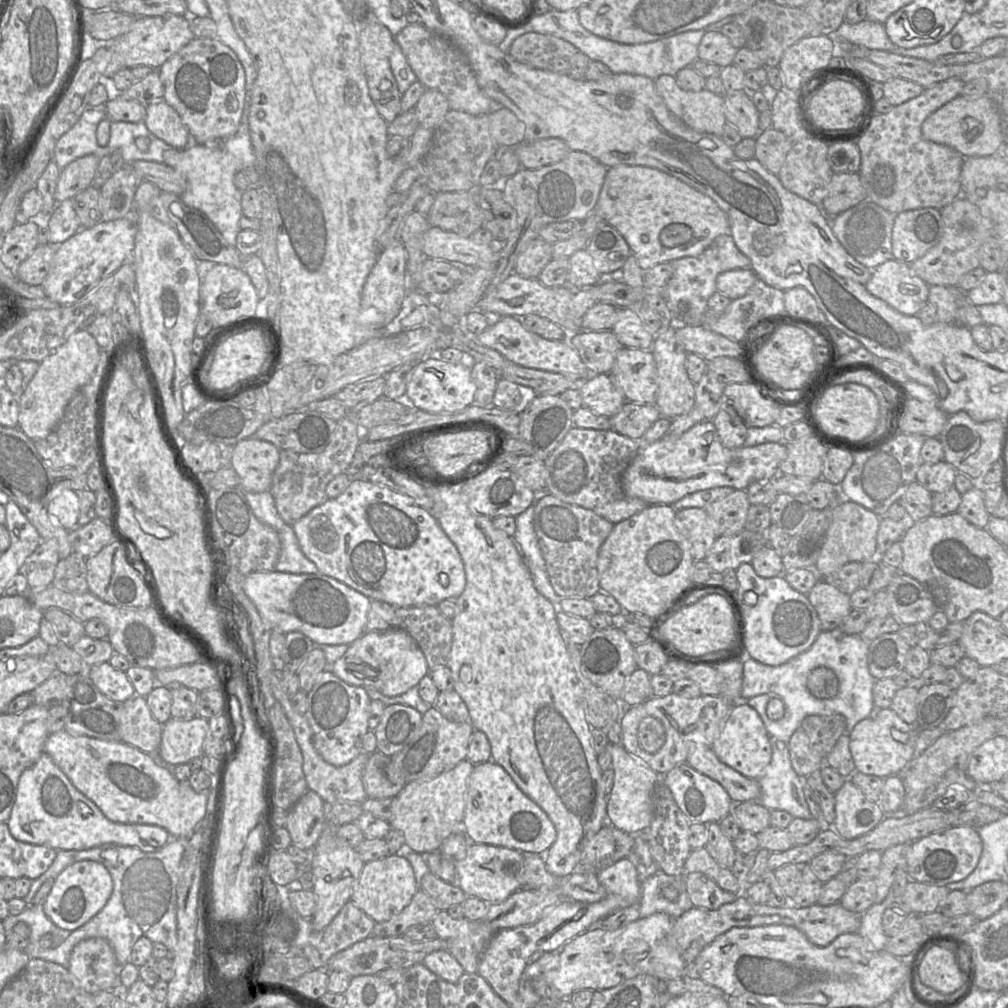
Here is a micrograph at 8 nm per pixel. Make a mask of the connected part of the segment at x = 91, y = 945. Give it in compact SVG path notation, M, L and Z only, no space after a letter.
M99 937L79 942L71 952L67 969L88 993L111 991L120 975L112 947Z

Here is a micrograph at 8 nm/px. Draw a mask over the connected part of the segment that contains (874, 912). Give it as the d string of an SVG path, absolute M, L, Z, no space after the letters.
M890 893L880 903L875 903L862 914L861 925L858 934L875 950L885 950L888 937L883 926L882 917L884 911L893 903L893 896Z

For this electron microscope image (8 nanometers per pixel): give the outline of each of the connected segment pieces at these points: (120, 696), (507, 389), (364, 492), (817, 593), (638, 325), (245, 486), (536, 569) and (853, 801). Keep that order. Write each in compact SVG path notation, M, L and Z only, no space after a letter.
M109 662L91 666L86 672L99 691L113 701L124 703L136 695L126 673L112 667Z
M499 377L493 397L493 405L520 414L537 396L530 387Z
M352 479L348 488L336 498L327 498L323 503L298 519L292 528L304 555L314 562L321 574L335 578L361 592L371 600L380 600L397 607L437 606L445 599L457 599L465 590L466 573L462 557L451 539L444 532L430 511L419 506L412 497L381 486L371 481Z
M819 579L807 598L817 612L822 631L837 629L852 611L850 595Z
M619 308L611 331L622 347L651 350L655 335L644 326L636 308Z
M249 437L234 445L231 467L240 479L240 487L245 492L263 492L270 489L272 476L279 463L280 450L270 442Z
M547 489L534 491L533 503L516 517L517 528L513 538L530 570L536 589L558 607L563 598L555 592L550 582L533 523L536 503L548 494Z
M846 779L835 793L835 820L830 829L834 829L842 838L854 839L871 831L885 815L877 802L869 801L850 779Z

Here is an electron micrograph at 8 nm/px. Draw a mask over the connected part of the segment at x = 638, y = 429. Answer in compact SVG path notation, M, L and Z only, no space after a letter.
M626 402L621 411L610 419L614 431L636 441L641 441L645 432L660 418L653 404Z

